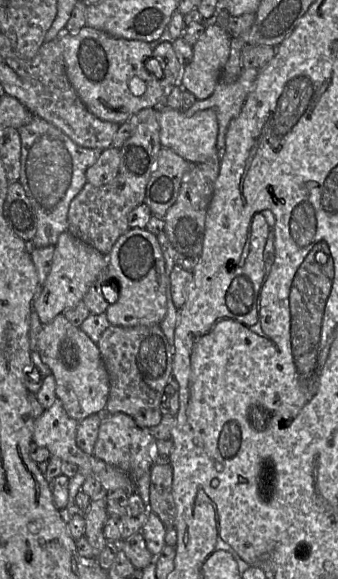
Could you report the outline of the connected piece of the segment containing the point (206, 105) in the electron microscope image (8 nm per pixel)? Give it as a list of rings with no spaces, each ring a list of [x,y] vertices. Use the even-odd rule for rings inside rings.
[[[242,68],[238,79],[231,84],[218,81],[214,92],[206,99],[196,102],[186,111],[186,116],[205,109],[214,109],[218,120],[217,151],[219,160],[225,149],[226,133],[230,122],[236,118],[254,86],[259,70]]]

